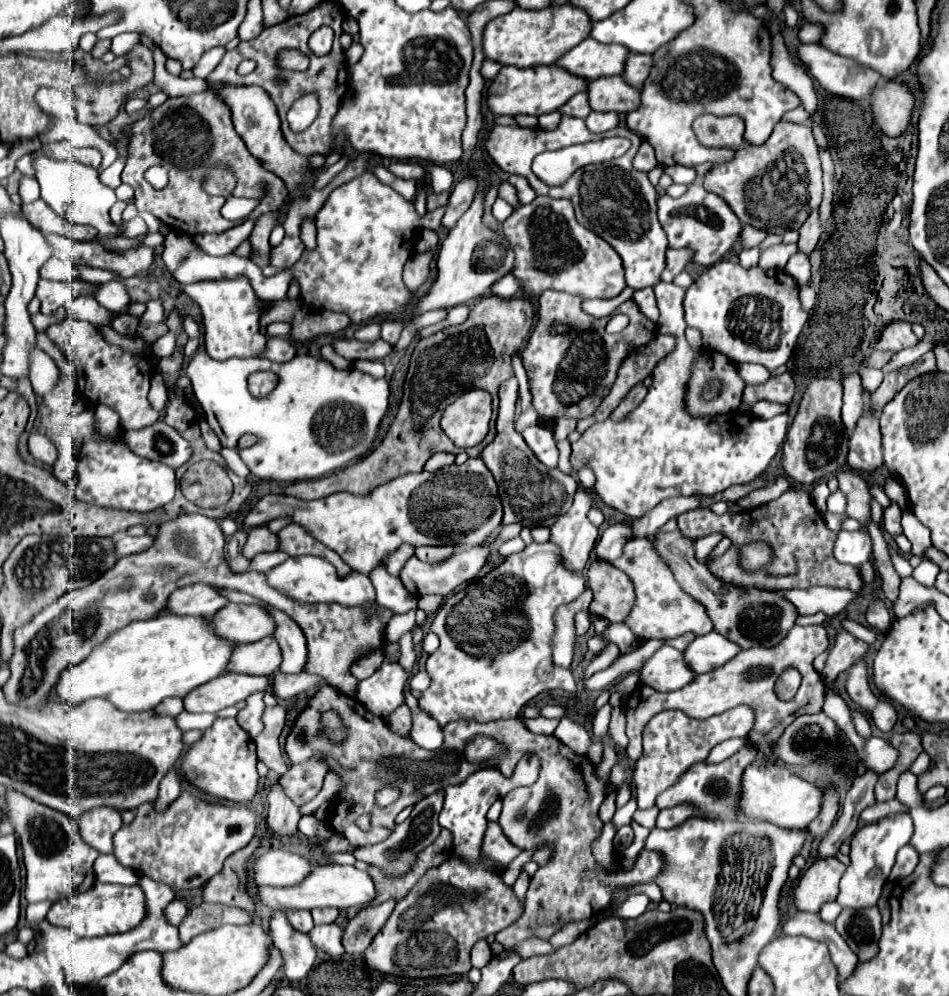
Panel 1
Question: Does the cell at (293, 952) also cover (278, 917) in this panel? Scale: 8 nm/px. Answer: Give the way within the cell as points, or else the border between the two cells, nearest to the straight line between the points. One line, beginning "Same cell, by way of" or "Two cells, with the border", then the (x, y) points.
Same cell, by way of (281, 935)

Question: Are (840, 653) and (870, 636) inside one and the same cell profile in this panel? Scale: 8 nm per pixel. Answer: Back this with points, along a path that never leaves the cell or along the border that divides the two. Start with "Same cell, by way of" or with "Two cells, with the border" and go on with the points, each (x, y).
Two cells, with the border (844, 630), (846, 632), (849, 632), (858, 640), (863, 640), (864, 642), (866, 642), (866, 644), (869, 644), (870, 646)

